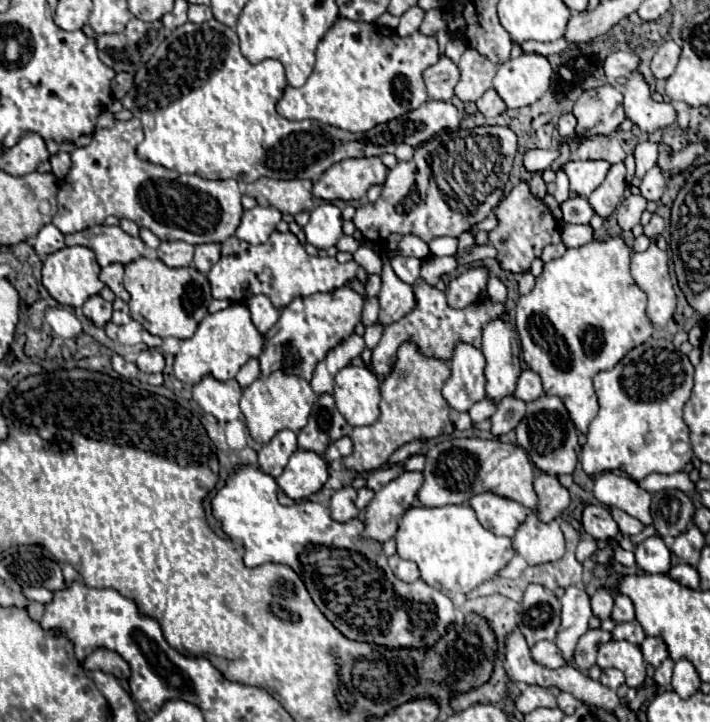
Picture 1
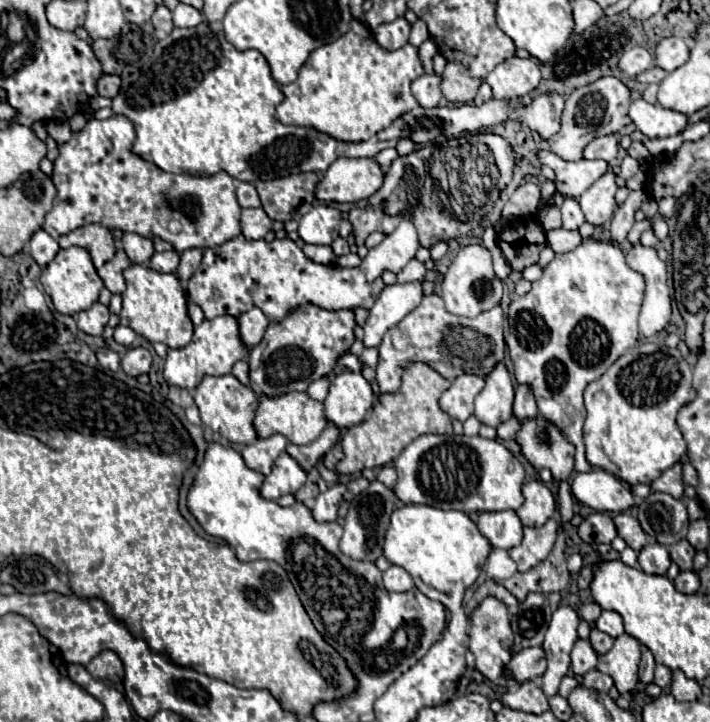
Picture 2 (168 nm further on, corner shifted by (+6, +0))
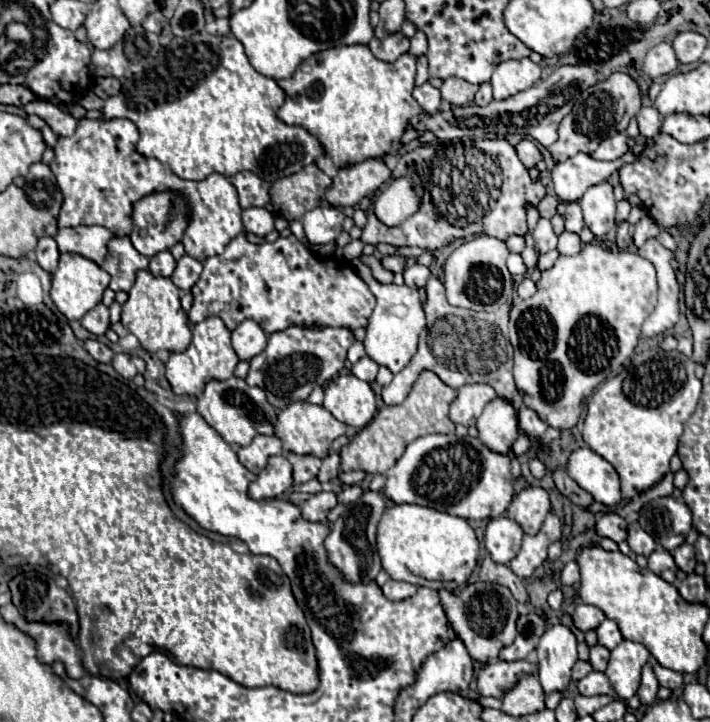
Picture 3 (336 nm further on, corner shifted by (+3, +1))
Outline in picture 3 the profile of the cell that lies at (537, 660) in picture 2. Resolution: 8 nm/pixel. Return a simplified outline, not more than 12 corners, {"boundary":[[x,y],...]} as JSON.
{"boundary":[[494,660],[478,674],[482,696],[504,698],[536,662]]}

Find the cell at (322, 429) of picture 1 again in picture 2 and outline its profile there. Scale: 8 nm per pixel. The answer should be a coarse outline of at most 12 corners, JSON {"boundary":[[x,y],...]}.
{"boundary":[[329,423],[313,443],[289,443],[287,453],[311,471],[335,445],[339,429]]}

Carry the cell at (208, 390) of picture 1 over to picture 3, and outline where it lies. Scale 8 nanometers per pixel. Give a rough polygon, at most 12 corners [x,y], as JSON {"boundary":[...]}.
{"boundary":[[242,378],[212,380],[198,414],[228,442],[274,434],[276,410]]}

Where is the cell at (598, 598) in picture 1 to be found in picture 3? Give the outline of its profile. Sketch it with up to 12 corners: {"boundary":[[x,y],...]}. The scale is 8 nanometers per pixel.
{"boundary":[[578,604],[574,626],[580,630],[598,628],[604,612],[590,604]]}

